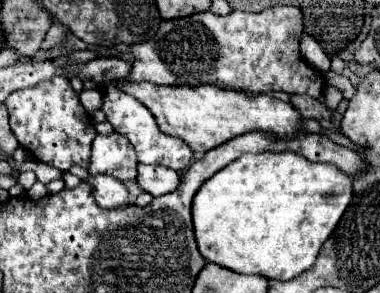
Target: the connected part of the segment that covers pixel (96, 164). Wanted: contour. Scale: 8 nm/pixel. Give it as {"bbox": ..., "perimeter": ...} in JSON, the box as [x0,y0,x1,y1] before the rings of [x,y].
{"bbox":[88,133,137,181],"perimeter":[[[120,133],[96,135],[88,167],[90,175],[110,175],[120,181],[135,180],[137,167],[136,151],[126,137],[120,137]]]}

